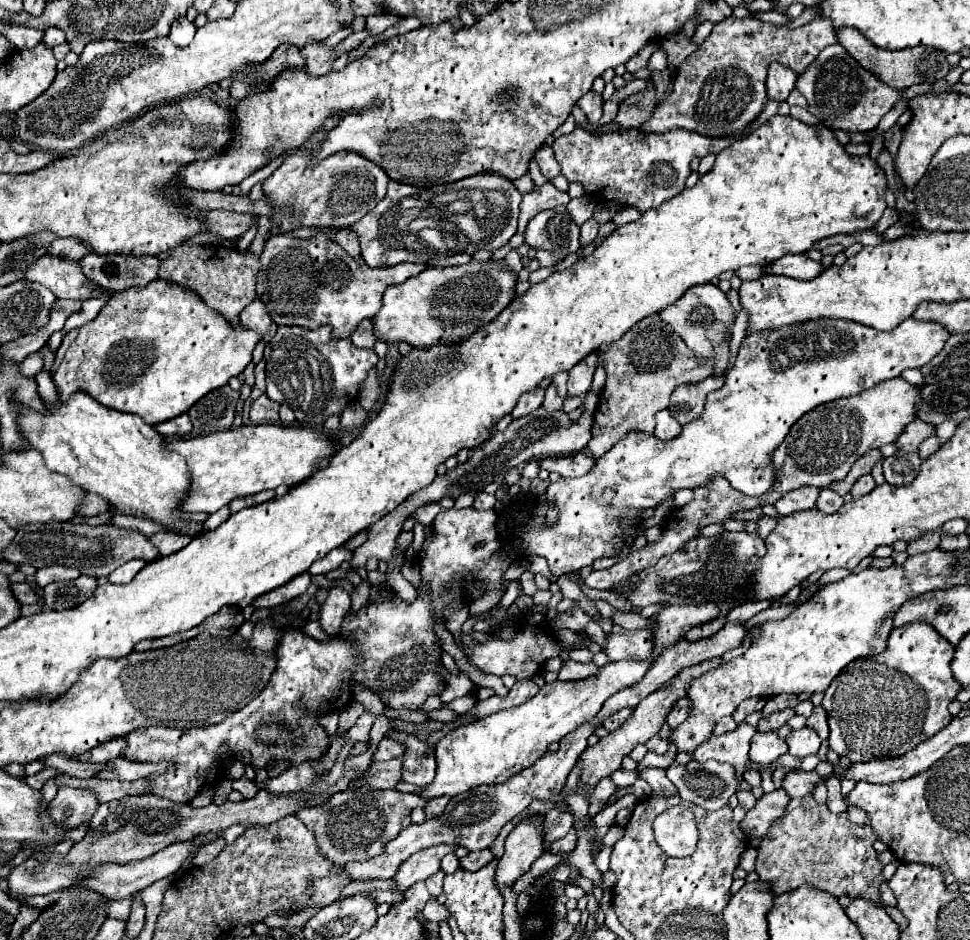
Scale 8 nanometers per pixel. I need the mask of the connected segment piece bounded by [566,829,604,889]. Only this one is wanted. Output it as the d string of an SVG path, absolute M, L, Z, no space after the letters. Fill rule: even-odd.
M578 829L578 845L576 845L576 849L570 853L570 857L566 859L566 863L578 867L582 877L590 879L594 885L598 885L600 889L604 889L602 875L600 875L600 871L596 869L594 859L592 859L592 855L590 855L590 837L588 837L586 829Z

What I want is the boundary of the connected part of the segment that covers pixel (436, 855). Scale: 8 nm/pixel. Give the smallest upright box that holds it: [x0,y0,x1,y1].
[394,845,458,891]

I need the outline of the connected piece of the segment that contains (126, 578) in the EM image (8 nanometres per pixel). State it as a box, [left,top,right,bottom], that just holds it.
[108,559,146,583]

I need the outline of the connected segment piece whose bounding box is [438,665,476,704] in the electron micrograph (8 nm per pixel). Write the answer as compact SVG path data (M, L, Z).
M442 665L438 666L438 675L444 681L444 690L440 696L440 700L444 704L448 704L456 698L462 697L473 690L475 684L462 672L458 676L452 675Z

